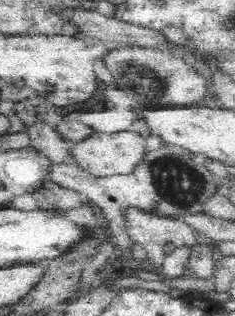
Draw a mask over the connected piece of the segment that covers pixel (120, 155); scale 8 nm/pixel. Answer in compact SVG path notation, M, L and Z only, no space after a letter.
M130 130L115 134L94 132L71 147L70 155L83 170L93 174L93 176L101 178L113 175L128 175L147 156L147 146L145 146L145 139L140 134Z

